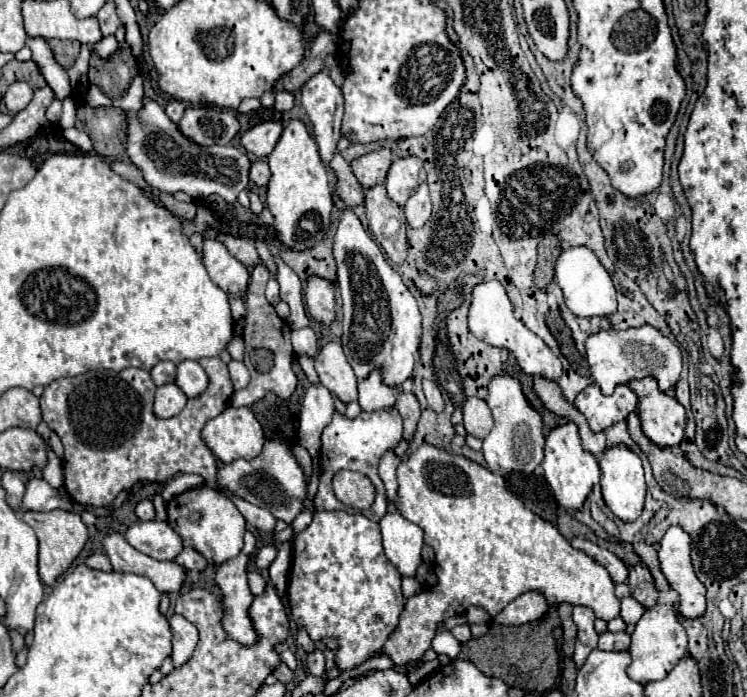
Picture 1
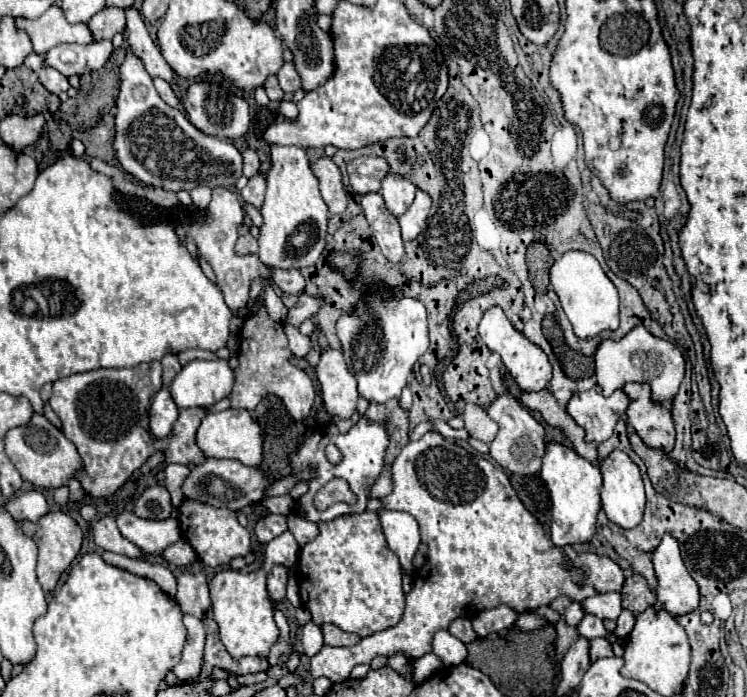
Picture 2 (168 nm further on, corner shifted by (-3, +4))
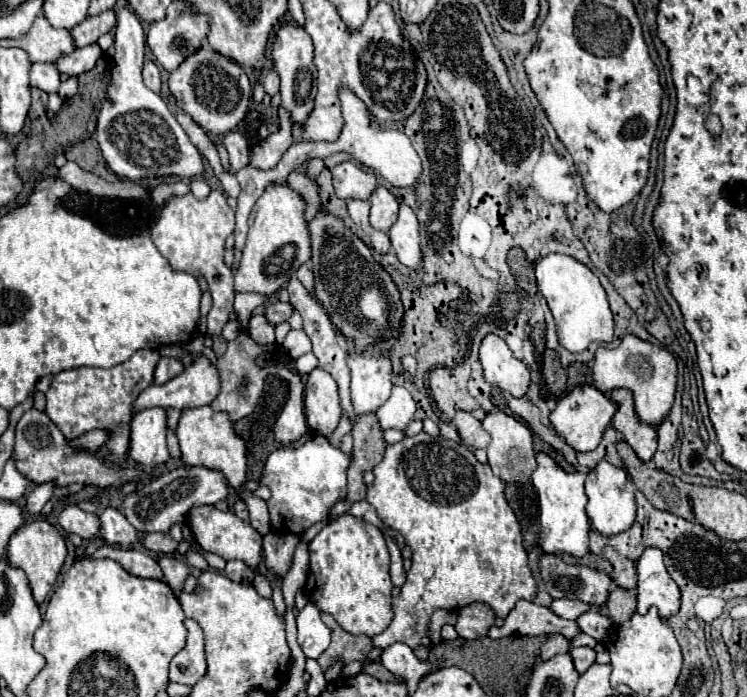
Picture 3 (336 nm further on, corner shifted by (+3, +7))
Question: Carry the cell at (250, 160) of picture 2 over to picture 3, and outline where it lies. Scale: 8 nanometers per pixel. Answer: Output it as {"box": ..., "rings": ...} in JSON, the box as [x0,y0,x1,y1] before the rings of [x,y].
{"box":[224,131,250,171],"rings":[[[230,131],[224,137],[224,147],[228,149],[230,163],[232,163],[234,171],[238,171],[238,169],[242,169],[250,163],[250,159],[248,159],[248,141],[238,131]]]}

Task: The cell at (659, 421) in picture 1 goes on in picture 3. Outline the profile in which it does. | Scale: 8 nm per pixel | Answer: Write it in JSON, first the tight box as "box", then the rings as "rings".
{"box":[612,389,658,461],"rings":[[[614,389],[612,391],[612,401],[616,401],[618,411],[612,419],[612,425],[624,435],[626,443],[638,453],[642,461],[650,461],[652,455],[656,453],[658,447],[658,433],[654,425],[644,425],[636,417],[634,411],[634,397],[630,389]]]}

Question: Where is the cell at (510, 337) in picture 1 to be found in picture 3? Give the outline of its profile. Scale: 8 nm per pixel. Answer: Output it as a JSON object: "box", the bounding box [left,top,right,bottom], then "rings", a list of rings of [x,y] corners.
{"box":[480,333,530,397],"rings":[[[488,333],[482,339],[480,363],[484,367],[484,377],[492,385],[514,397],[526,395],[530,387],[530,371],[520,359],[514,357],[506,341],[496,333]]]}

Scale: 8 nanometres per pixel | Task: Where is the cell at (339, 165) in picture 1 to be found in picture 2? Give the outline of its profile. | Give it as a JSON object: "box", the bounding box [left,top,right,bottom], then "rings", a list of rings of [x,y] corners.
{"box":[312,158,346,214],"rings":[[[320,158],[312,164],[312,172],[318,178],[320,194],[328,206],[330,214],[340,214],[346,210],[346,190],[342,186],[342,176],[332,158]]]}

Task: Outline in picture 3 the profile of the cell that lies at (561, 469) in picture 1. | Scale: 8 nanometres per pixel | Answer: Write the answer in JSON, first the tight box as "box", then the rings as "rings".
{"box":[532,453,590,557],"rings":[[[538,453],[538,467],[532,473],[532,483],[540,501],[540,545],[544,553],[570,553],[582,557],[588,553],[590,521],[586,515],[588,497],[584,493],[586,473],[566,473],[550,455]]]}

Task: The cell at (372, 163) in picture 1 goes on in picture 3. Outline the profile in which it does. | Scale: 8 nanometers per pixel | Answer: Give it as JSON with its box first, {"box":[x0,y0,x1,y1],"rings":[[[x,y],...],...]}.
{"box":[332,161,376,199],"rings":[[[344,161],[332,169],[332,181],[340,199],[368,199],[376,189],[376,175],[360,169],[354,161]]]}

